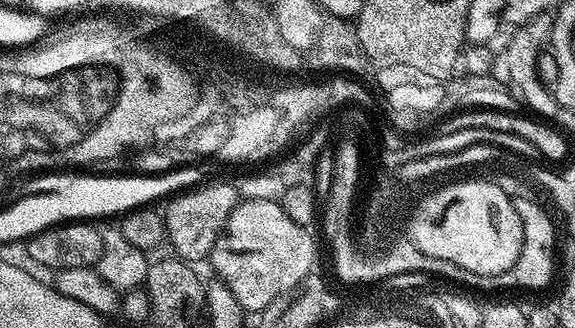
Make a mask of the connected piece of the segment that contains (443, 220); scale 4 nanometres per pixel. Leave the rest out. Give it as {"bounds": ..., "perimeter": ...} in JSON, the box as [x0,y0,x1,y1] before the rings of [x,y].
{"bounds":[414,179,522,276],"perimeter":[[[491,179],[464,180],[425,195],[414,226],[418,250],[430,259],[445,260],[479,276],[510,270],[522,250],[522,222],[512,201]]]}

